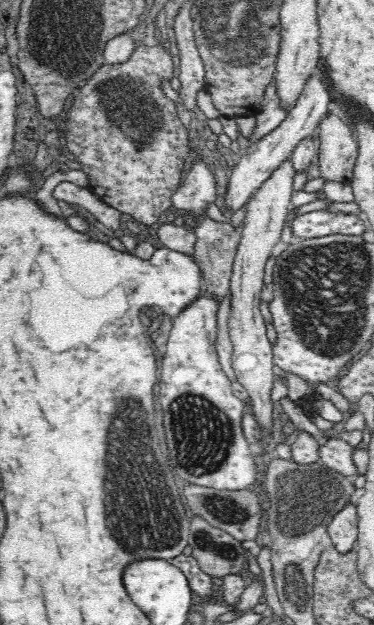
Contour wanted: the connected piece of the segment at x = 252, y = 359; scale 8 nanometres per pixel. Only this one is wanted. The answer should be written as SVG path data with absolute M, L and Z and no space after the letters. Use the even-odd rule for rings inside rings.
M291 158L285 159L261 184L246 204L247 212L242 221L241 238L238 242L232 275L230 278L231 314L228 317L229 336L233 343L232 367L238 384L241 384L248 394L248 410L257 421L262 437L258 440L259 446L265 448L267 438L273 426L273 388L272 344L267 339L265 320L259 311L264 271L267 260L271 256L273 246L280 240L281 230L287 224L287 212L292 207L293 176L295 167Z

